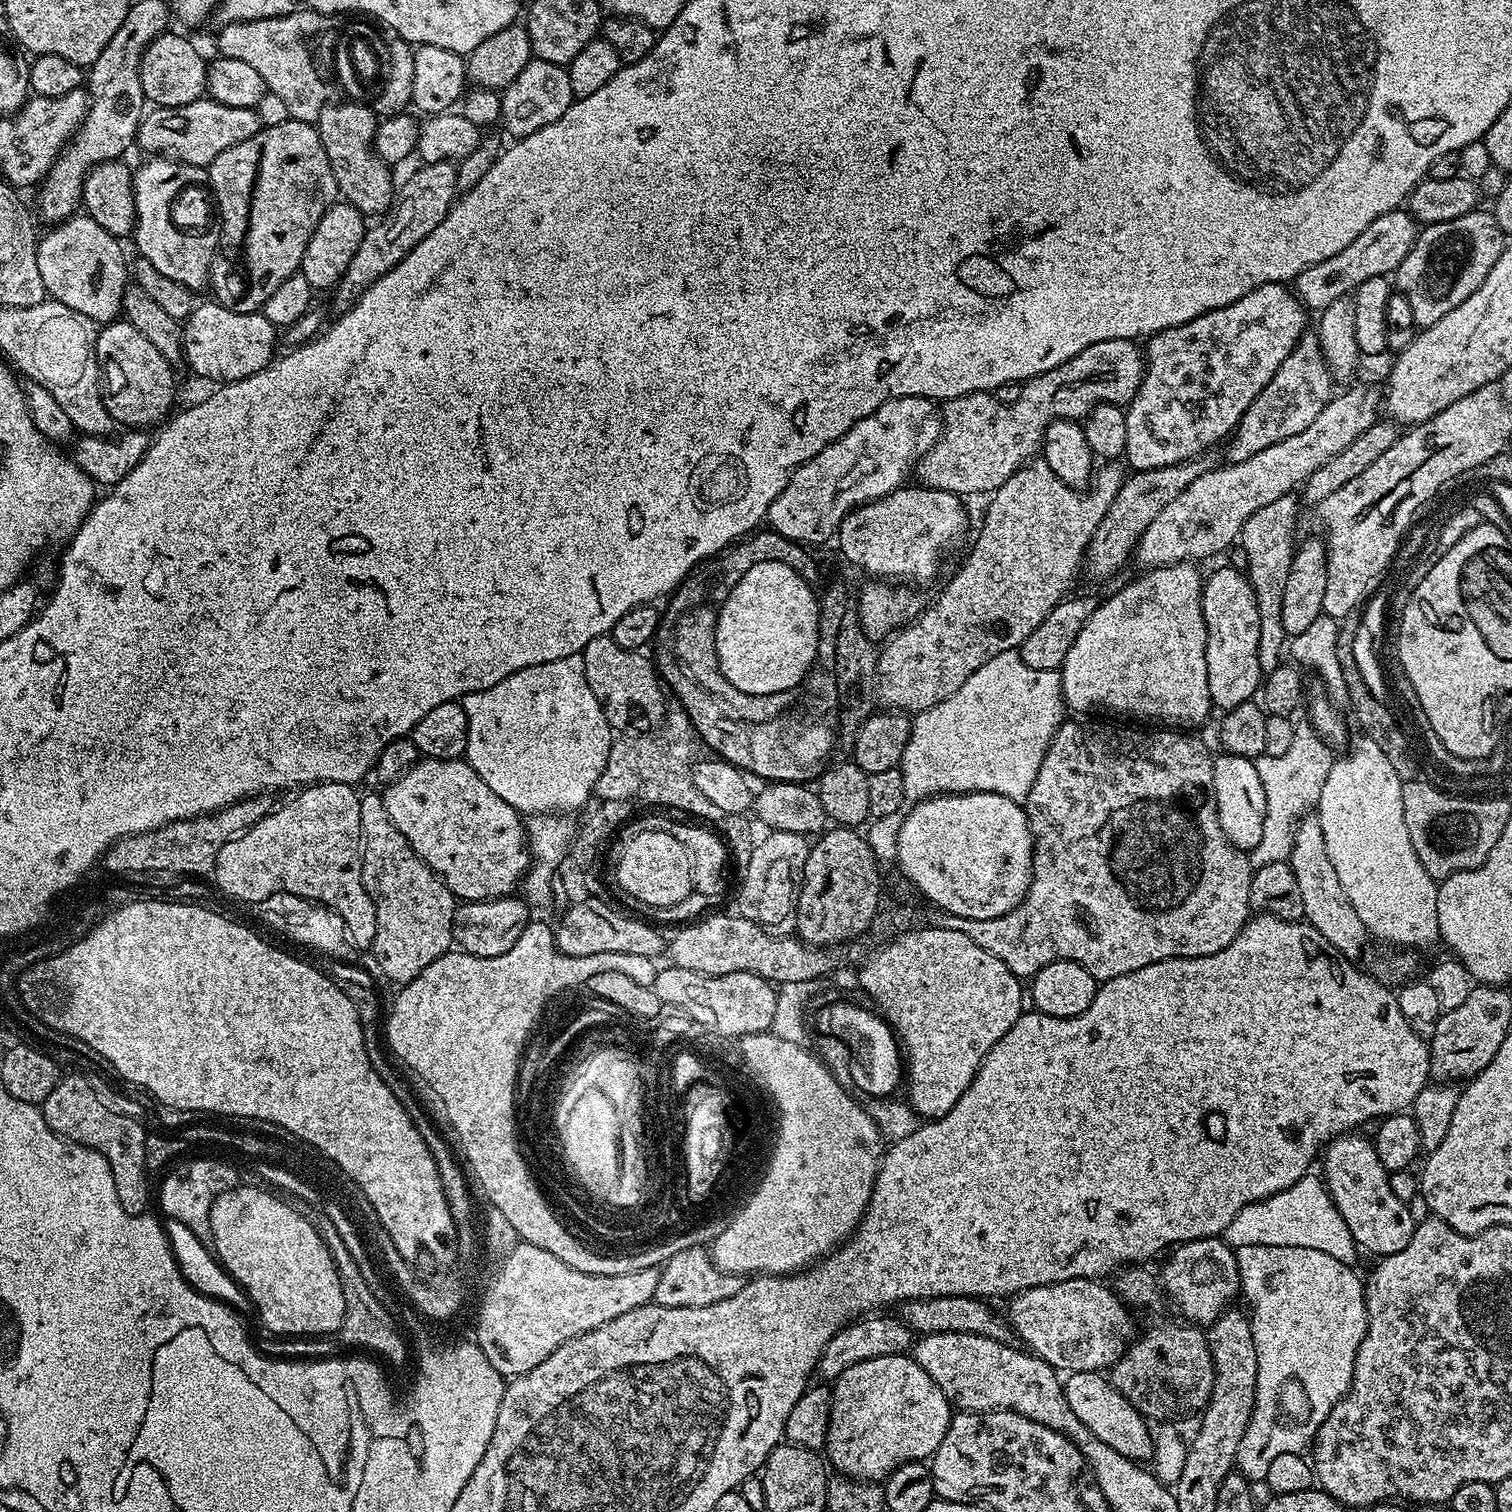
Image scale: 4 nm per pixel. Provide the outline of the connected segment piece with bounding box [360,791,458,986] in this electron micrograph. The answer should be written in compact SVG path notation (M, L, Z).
M379 791L360 796L360 847L362 882L376 911L376 929L370 955L378 958L378 966L382 966L385 981L393 980L396 986L403 986L418 978L418 974L422 974L422 970L426 970L430 962L442 958L453 947L452 923L458 901L444 881L430 870L430 866L426 866L426 862L422 862L418 854L414 854L402 830L398 830L398 826L394 826L394 822L388 817L386 802Z

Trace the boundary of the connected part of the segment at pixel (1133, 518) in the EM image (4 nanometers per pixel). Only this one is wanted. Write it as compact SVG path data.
M1201 454L1195 460L1187 460L1174 466L1158 466L1154 470L1142 470L1141 472L1133 471L1118 490L1114 502L1110 502L1110 506L1106 510L1106 518L1102 518L1102 522L1098 522L1098 530L1094 530L1094 538L1090 538L1088 551L1084 553L1083 571L1089 572L1092 576L1114 575L1135 551L1136 543L1142 538L1146 526L1150 526L1150 522L1154 522L1154 518L1158 518L1158 514L1162 514L1163 508L1170 506L1170 502L1174 502L1174 498L1178 498L1178 494L1182 494L1182 490L1186 490L1186 486L1190 486L1190 482L1194 482L1194 478L1211 470L1214 460L1211 460L1210 457L1211 455Z

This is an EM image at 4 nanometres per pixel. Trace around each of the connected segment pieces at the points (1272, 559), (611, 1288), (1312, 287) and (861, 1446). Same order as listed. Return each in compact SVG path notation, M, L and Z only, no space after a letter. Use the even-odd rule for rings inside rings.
M1295 495L1283 496L1282 498L1278 498L1278 502L1270 502L1270 506L1262 506L1262 510L1254 510L1254 514L1250 514L1250 518L1246 518L1246 522L1242 526L1242 530L1238 537L1238 544L1245 548L1246 557L1249 558L1246 575L1250 582L1250 586L1254 590L1254 598L1256 599L1256 605L1258 606L1258 662L1260 663L1260 671L1264 674L1272 672L1281 664L1283 656L1280 655L1285 655L1286 645L1290 639L1286 626L1282 626L1282 597L1286 586L1286 577L1290 574L1290 562L1292 561L1292 553L1294 551L1294 539L1292 540L1292 535L1296 532L1296 519L1299 518L1300 506L1302 507L1301 501L1299 499L1296 501L1296 499L1297 497Z
M523 1242L510 1250L498 1266L500 1269L493 1274L484 1292L484 1301L480 1304L480 1313L476 1316L474 1343L480 1347L482 1354L486 1354L490 1366L494 1366L494 1370L505 1378L515 1378L534 1370L538 1362L546 1362L546 1358L550 1358L550 1354L554 1354L554 1350L567 1340L586 1334L614 1318L622 1318L622 1314L638 1306L653 1303L652 1295L660 1277L660 1268L613 1276L582 1274L582 1270L570 1270L566 1262L558 1262L554 1254L546 1254L546 1250L538 1250L538 1246Z
M1397 210L1382 214L1374 218L1374 222L1370 222L1370 226L1366 226L1366 230L1362 230L1354 242L1350 242L1350 246L1299 272L1294 281L1295 294L1305 309L1322 313L1330 302L1338 302L1338 298L1355 293L1357 286L1366 282L1366 278L1391 277L1396 268L1402 266L1402 258L1410 254L1417 235L1418 221L1411 212Z
M911 1355L903 1356L887 1356L886 1358L870 1358L870 1362L858 1362L858 1366L850 1366L850 1370L845 1372L834 1381L834 1387L831 1389L832 1409L830 1410L830 1422L828 1423L828 1433L826 1434L826 1460L829 1465L839 1475L851 1476L854 1480L874 1480L883 1482L888 1479L888 1473L894 1471L898 1466L902 1466L906 1462L927 1461L938 1450L938 1446L942 1442L942 1438L946 1438L946 1430L950 1426L954 1409L949 1404L947 1398L942 1394L942 1390L938 1390L938 1386L934 1382L934 1378L930 1378L930 1374L926 1370L922 1370L922 1366L918 1366L918 1362L913 1360Z

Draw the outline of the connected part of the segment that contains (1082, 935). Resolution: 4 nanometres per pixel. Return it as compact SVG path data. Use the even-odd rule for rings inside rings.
M1076 718L1065 719L1060 725L1060 729L1054 734L1054 738L1050 742L1042 766L1038 766L1038 776L1034 778L1034 784L1030 786L1028 791L1028 799L1023 801L1022 807L1028 815L1028 825L1032 831L1032 885L1028 888L1028 892L1024 895L1024 901L1018 906L1014 906L1014 910L1010 910L1006 914L1002 914L998 918L986 918L985 920L967 920L966 918L958 918L951 916L949 912L937 911L934 920L935 927L942 930L958 930L962 934L966 934L966 938L970 938L970 942L978 942L978 946L982 946L982 950L986 950L986 954L994 954L994 958L998 958L998 962L1002 962L1008 969L1018 977L1032 978L1036 972L1042 970L1051 963L1059 960L1069 960L1077 963L1078 966L1085 967L1086 970L1093 975L1097 982L1105 980L1113 980L1122 974L1130 974L1134 970L1142 970L1142 966L1150 966L1154 962L1162 962L1169 960L1175 956L1182 958L1198 958L1206 954L1218 954L1218 950L1222 950L1226 946L1230 946L1230 942L1234 942L1236 935L1244 928L1250 919L1250 894L1244 894L1244 888L1250 888L1250 884L1244 884L1246 880L1246 872L1238 872L1240 868L1244 870L1242 858L1236 856L1236 847L1226 838L1226 834L1222 830L1222 826L1218 822L1218 810L1216 809L1216 795L1214 794L1214 770L1212 769L1213 753L1203 744L1203 742L1195 735L1189 734L1184 730L1152 730L1156 732L1139 732L1136 728L1116 728L1112 729L1108 724L1079 724L1078 721L1072 720ZM1228 874L1232 874L1230 878L1238 878L1234 880L1234 884L1228 884Z

